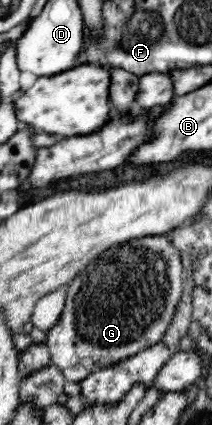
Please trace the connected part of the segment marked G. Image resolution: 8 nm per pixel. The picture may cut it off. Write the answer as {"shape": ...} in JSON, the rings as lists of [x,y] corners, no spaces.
{"shape":[[[166,236],[134,239],[109,248],[93,258],[87,268],[76,275],[64,289],[64,309],[57,324],[46,332],[50,360],[61,370],[66,382],[80,383],[97,370],[107,368],[124,358],[161,341],[177,310],[183,290],[183,264],[180,254]]]}

